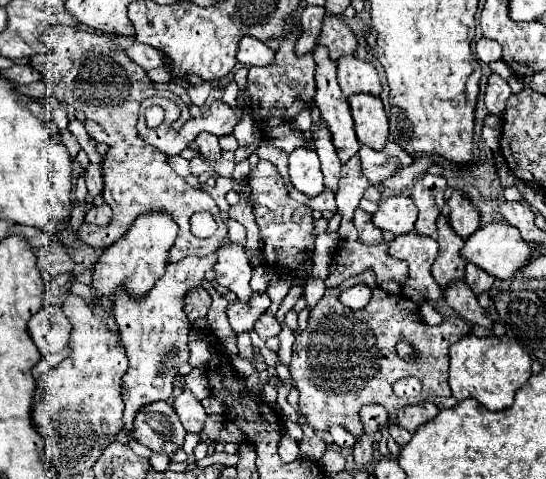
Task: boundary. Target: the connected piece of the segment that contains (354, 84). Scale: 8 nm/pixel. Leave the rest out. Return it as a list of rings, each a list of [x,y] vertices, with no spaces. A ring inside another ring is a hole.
[[[343,55],[337,61],[337,79],[345,97],[353,93],[381,93],[377,69],[371,63],[357,59],[355,55]]]

